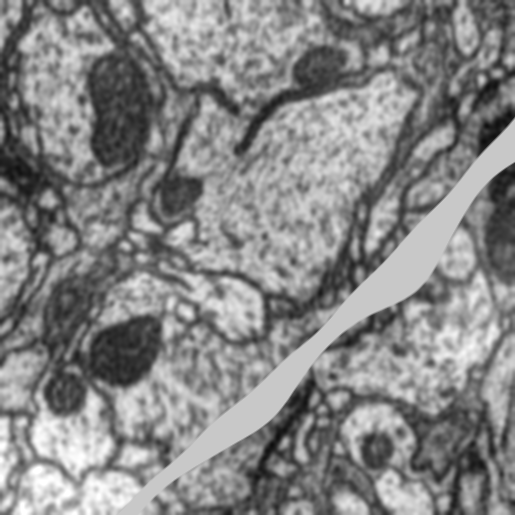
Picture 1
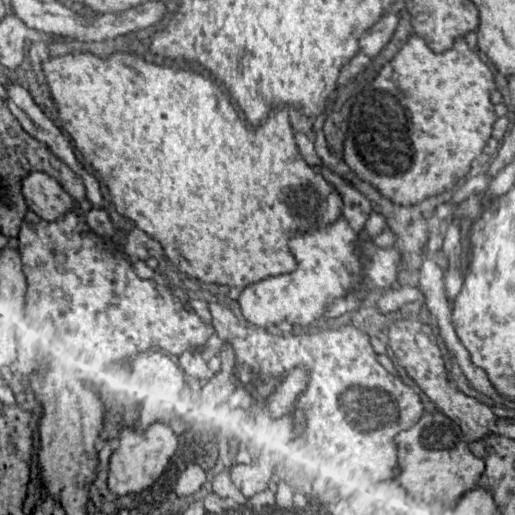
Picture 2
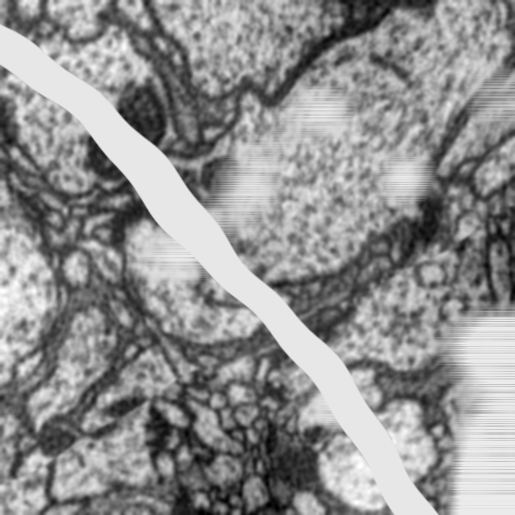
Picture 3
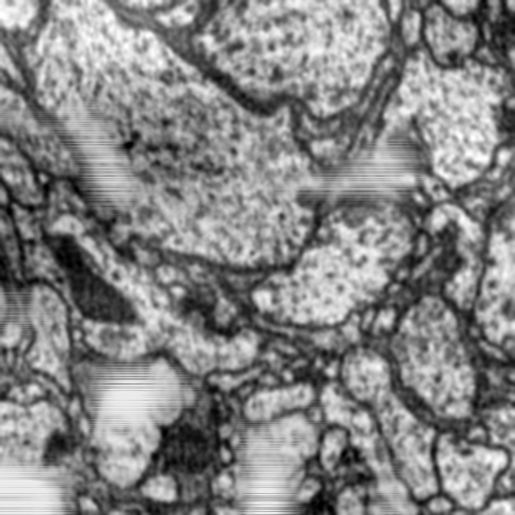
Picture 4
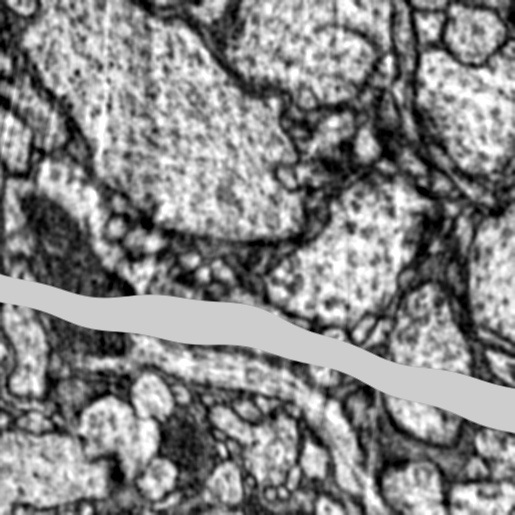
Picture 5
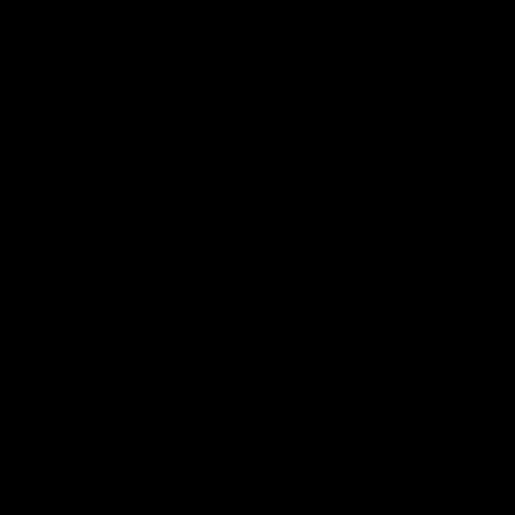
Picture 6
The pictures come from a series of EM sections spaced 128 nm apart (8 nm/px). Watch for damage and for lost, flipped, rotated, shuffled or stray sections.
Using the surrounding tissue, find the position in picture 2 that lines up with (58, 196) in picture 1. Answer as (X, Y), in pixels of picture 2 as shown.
(448, 220)

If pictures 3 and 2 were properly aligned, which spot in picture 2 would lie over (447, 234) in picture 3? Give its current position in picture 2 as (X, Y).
(84, 241)

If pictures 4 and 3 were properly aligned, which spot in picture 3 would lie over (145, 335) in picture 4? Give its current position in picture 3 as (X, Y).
(381, 342)

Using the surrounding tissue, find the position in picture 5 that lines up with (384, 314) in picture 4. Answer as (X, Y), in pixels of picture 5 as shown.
(392, 308)

